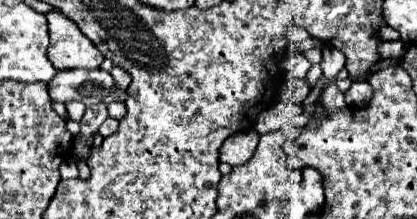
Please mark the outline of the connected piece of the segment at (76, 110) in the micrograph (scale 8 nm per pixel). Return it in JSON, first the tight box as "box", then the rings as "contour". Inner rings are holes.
{"box":[66,102,86,122],"contour":[[[68,102],[68,104],[66,104],[68,118],[70,118],[70,120],[74,120],[74,122],[80,122],[80,120],[82,120],[84,110],[86,110],[86,106],[82,106],[80,102]]]}

